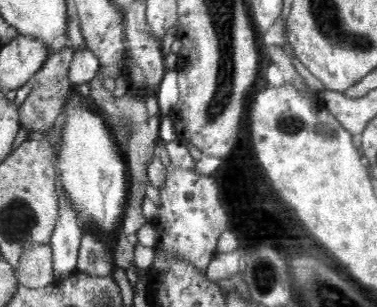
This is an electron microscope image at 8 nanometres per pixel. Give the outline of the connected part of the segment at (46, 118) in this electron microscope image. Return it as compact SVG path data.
M66 45L59 53L50 55L46 59L45 67L34 74L32 79L32 91L30 97L24 99L24 103L19 106L19 117L22 126L32 131L47 132L57 118L61 115L68 97L70 97L70 82L68 82L69 70L73 61L75 50Z

